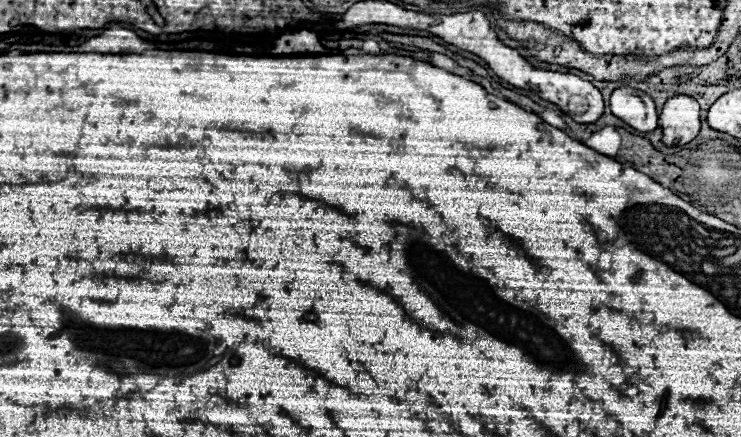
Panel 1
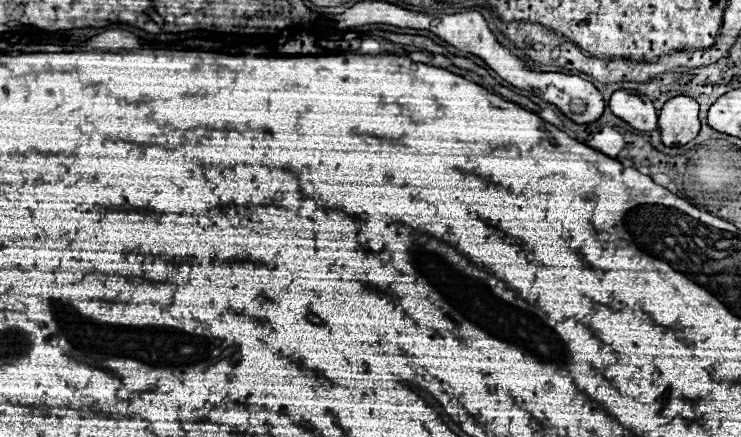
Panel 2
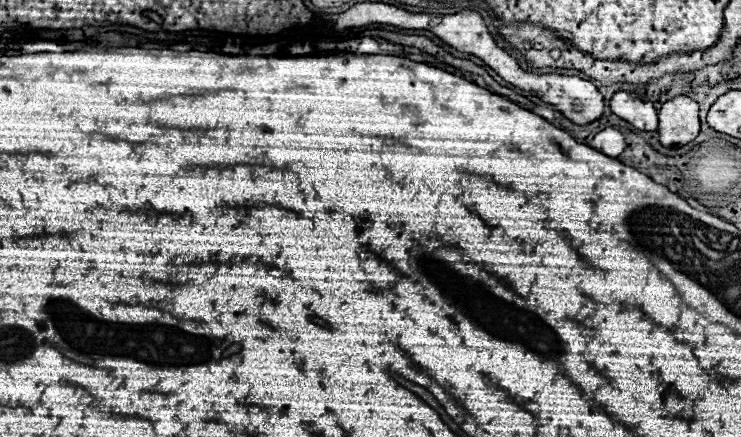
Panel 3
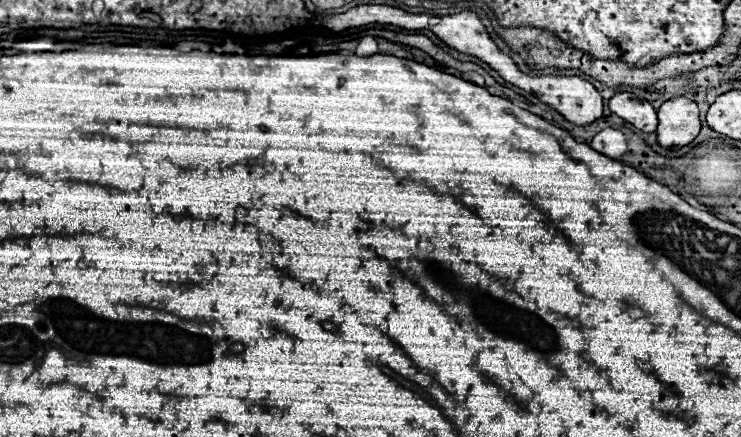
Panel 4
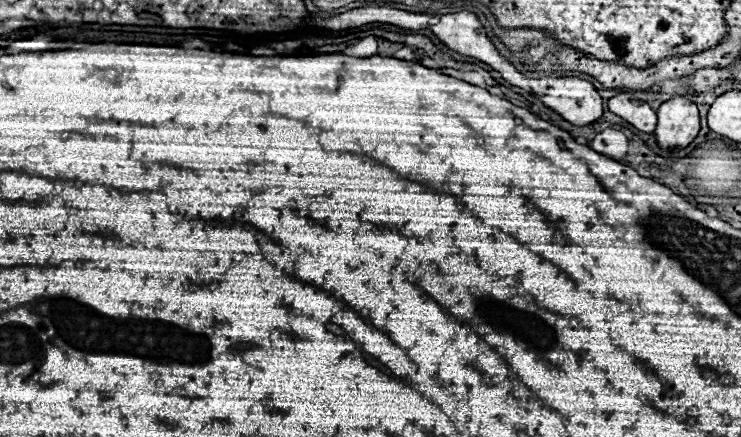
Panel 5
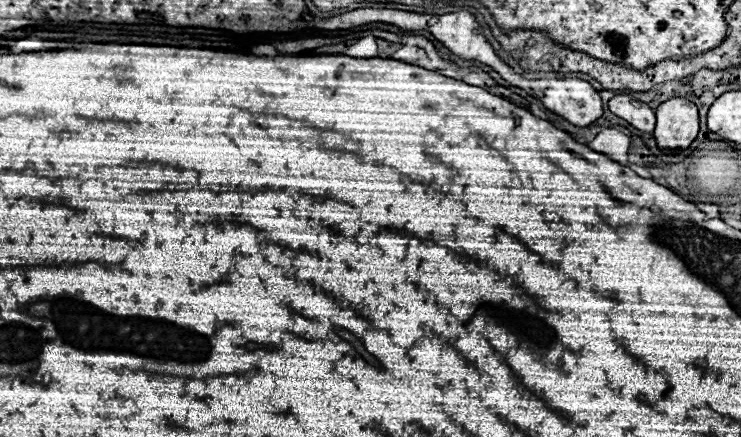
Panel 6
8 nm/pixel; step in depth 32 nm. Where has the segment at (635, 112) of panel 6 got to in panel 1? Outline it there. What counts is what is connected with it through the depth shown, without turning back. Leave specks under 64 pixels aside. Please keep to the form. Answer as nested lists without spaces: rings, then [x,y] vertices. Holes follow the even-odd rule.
[[[630,86],[616,88],[610,98],[610,110],[616,118],[624,120],[628,126],[640,132],[652,132],[658,126],[654,100],[638,88]]]

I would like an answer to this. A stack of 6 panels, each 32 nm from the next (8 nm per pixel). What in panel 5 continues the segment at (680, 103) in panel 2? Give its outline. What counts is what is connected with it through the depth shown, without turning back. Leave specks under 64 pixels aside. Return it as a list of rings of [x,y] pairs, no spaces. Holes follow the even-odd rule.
[[[676,96],[658,108],[656,140],[660,148],[686,148],[700,130],[698,106],[688,98]]]

